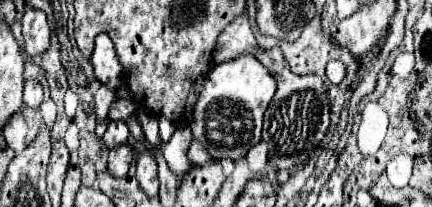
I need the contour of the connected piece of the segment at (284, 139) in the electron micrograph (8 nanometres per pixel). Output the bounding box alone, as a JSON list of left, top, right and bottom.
[256,47,330,173]

